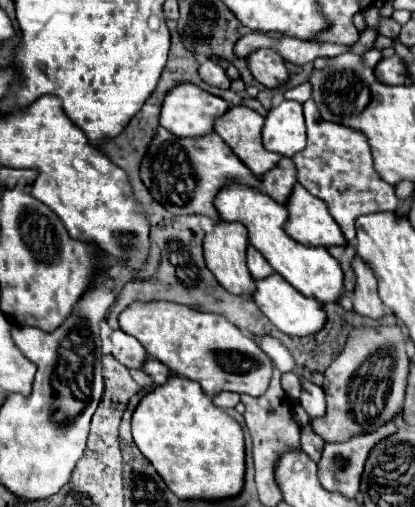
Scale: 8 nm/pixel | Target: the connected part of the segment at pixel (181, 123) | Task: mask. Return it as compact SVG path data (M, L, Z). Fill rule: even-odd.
M180 84L180 86L172 88L168 92L168 96L164 98L162 112L160 112L160 126L164 126L168 132L172 132L174 136L180 136L180 138L206 136L208 132L214 132L216 118L224 116L224 112L228 112L228 108L230 108L230 104L226 100L222 100L214 94L208 94L194 84Z

